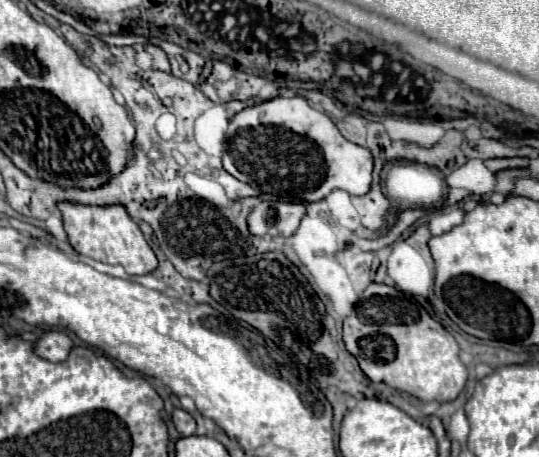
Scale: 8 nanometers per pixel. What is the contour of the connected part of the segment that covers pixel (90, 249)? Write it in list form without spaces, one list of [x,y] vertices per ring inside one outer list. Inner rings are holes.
[[[60,203],[58,207],[64,215],[64,231],[68,233],[68,241],[76,253],[108,265],[122,265],[128,275],[148,275],[158,267],[154,251],[150,249],[142,231],[130,219],[130,215],[122,205],[88,207],[88,205]]]

